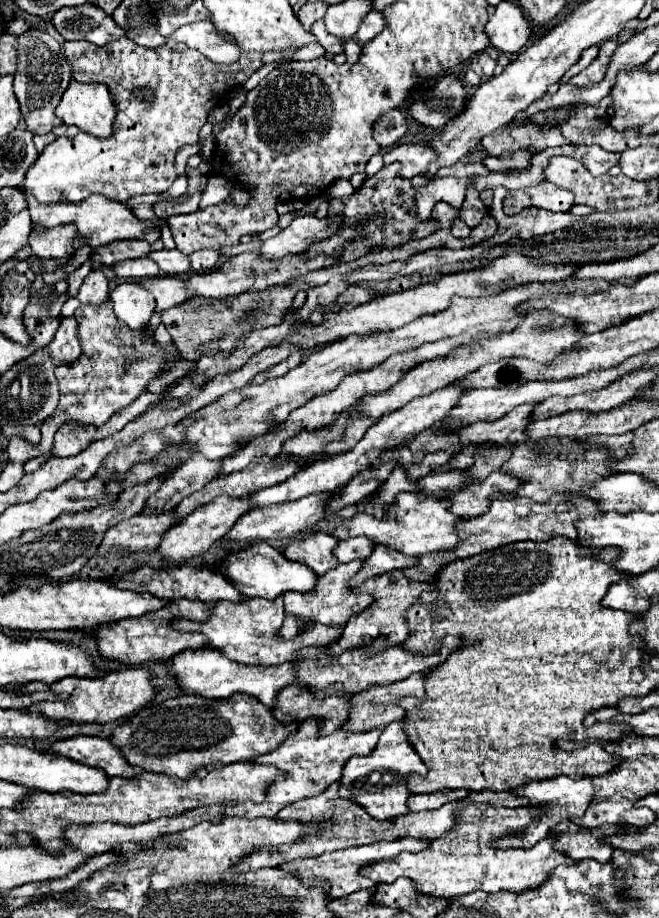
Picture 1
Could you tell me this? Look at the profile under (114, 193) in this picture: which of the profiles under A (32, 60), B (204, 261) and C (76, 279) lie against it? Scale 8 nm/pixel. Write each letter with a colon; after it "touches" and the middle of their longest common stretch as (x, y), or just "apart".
A: touches (68, 60)
B: apart
C: apart

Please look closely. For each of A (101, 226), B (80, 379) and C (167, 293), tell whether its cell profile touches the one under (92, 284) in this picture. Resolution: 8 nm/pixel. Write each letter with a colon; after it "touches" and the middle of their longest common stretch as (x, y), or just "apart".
A: apart
B: touches (95, 306)
C: apart

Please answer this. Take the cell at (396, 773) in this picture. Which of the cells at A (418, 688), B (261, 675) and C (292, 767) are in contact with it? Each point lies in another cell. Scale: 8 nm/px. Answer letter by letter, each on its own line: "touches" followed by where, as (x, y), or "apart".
A: touches (395, 720)
B: apart
C: touches (361, 755)

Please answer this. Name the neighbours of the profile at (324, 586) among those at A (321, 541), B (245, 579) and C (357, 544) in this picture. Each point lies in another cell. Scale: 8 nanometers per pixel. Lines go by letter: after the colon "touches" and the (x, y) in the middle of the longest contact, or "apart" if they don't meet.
A: touches (329, 570)
B: touches (304, 593)
C: touches (352, 560)

